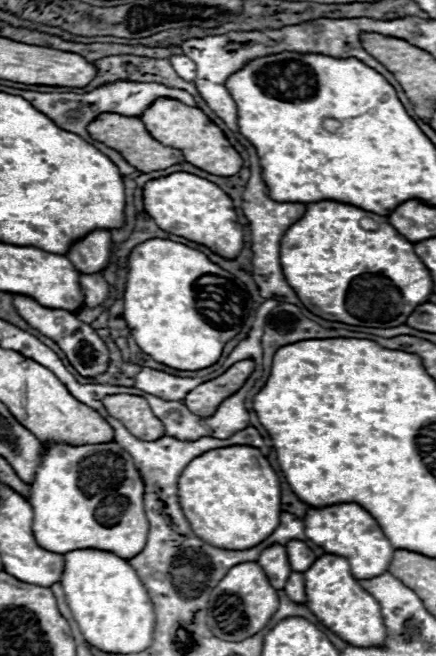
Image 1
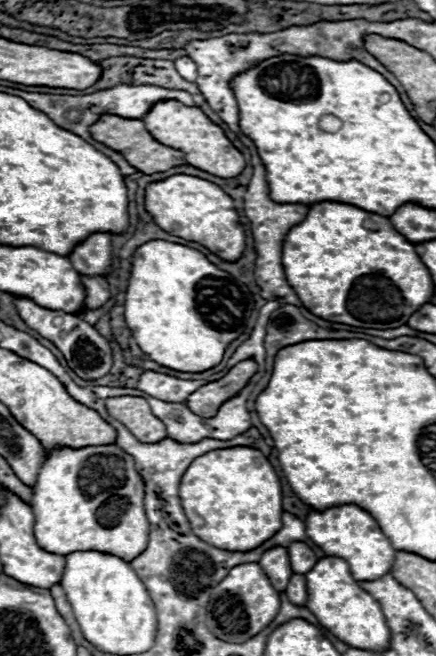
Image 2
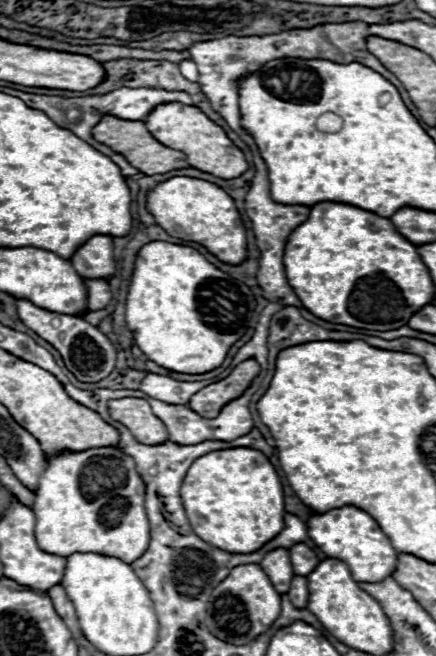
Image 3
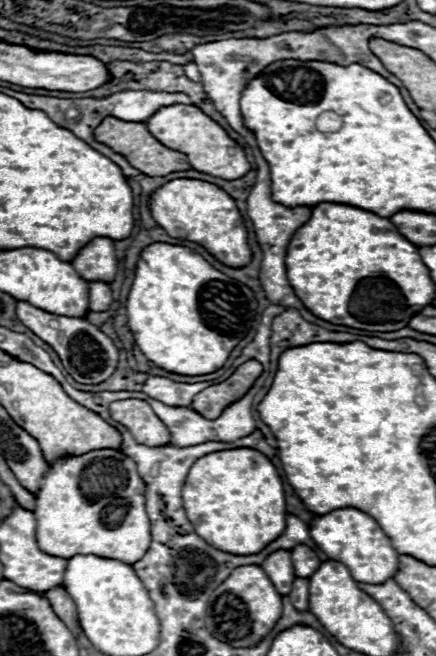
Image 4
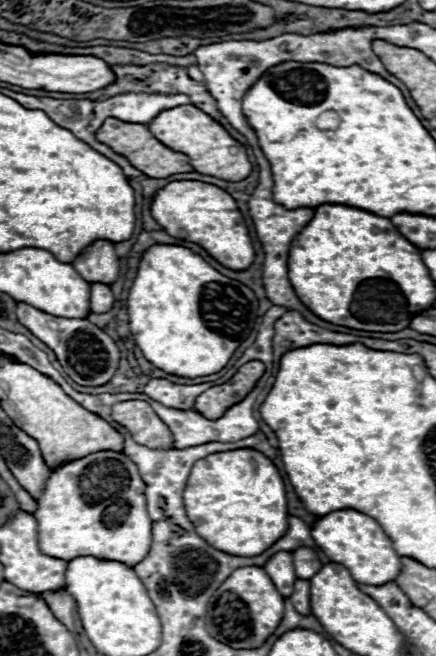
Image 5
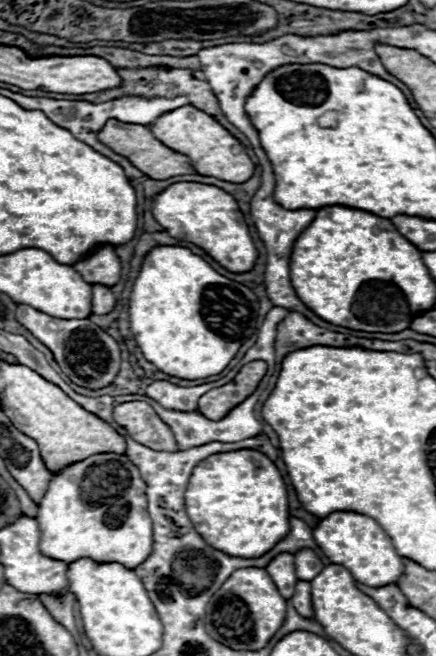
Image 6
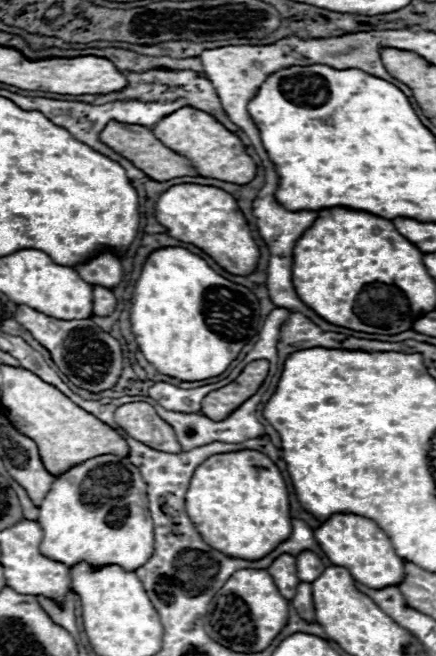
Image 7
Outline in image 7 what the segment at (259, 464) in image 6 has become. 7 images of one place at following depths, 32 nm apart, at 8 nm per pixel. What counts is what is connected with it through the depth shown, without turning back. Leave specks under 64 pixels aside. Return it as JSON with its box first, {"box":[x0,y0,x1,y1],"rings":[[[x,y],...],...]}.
{"box":[186,450,292,560],"rings":[[[258,450],[214,454],[204,460],[188,486],[186,512],[202,540],[230,558],[260,560],[292,534],[288,488],[282,472]]]}

